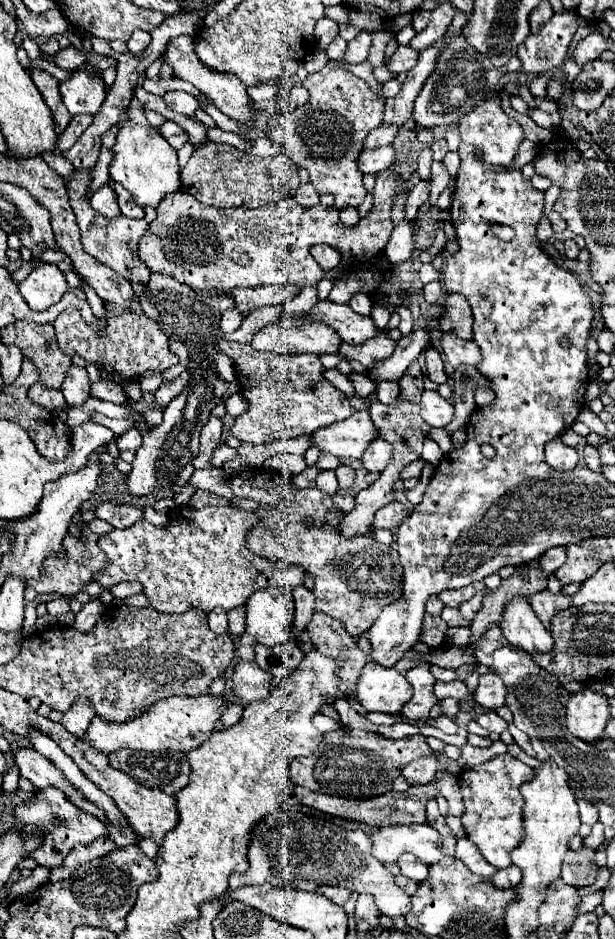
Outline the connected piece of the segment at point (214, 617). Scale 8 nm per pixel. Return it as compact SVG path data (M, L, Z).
M215 608L209 614L209 628L213 632L217 632L217 634L225 634L225 630L227 630L227 614L225 614L225 610Z

